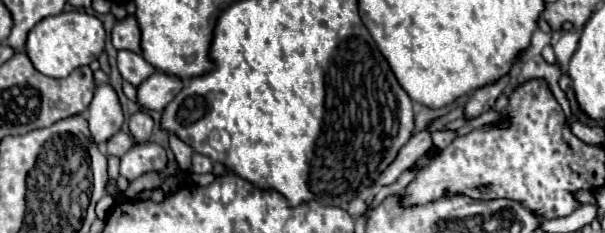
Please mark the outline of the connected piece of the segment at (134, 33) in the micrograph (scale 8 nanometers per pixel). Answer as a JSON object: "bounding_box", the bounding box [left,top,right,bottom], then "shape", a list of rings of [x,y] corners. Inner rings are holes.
{"bounding_box":[112,16,142,54],"shape":[[[128,16],[126,20],[118,22],[112,30],[112,44],[116,50],[132,50],[136,54],[142,54],[140,48],[140,26],[136,18]]]}

